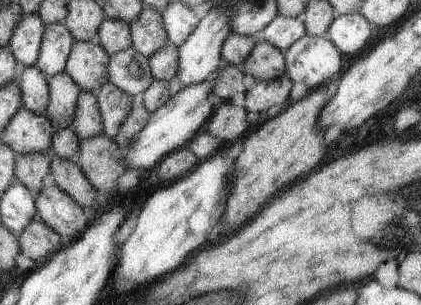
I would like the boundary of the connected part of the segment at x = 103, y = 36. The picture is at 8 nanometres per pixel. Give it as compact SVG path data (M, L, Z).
M106 17L101 22L94 41L98 42L110 57L126 50L133 46L130 24Z

